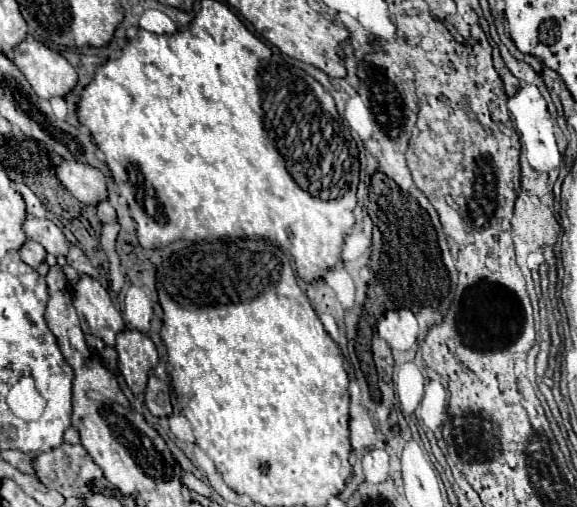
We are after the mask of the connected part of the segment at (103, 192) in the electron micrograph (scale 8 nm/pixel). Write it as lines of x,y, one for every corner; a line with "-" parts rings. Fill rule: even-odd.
63,161
57,169
57,177
67,187
67,191
85,205
95,207
109,195
105,175
91,165
77,161

